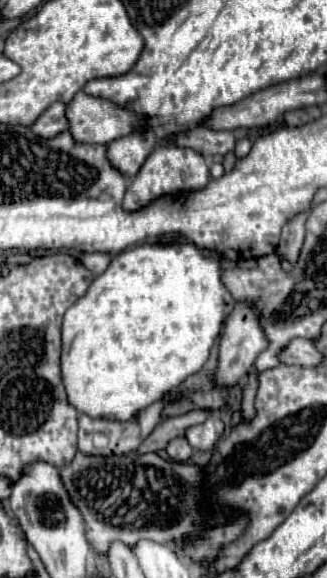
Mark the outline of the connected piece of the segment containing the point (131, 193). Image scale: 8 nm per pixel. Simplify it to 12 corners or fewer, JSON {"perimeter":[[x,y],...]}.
{"perimeter":[[159,144],[125,192],[139,210],[201,190],[209,166],[193,148]]}

